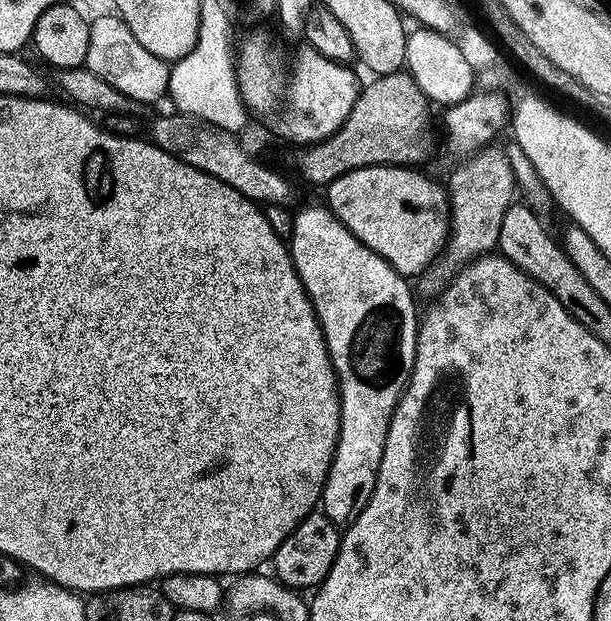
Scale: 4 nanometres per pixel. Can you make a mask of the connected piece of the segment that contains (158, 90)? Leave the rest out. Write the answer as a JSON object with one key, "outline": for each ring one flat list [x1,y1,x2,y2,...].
{"outline":[[121,16,101,17,90,22,86,69,130,98,153,105,167,95,170,87,169,63,141,46]]}

